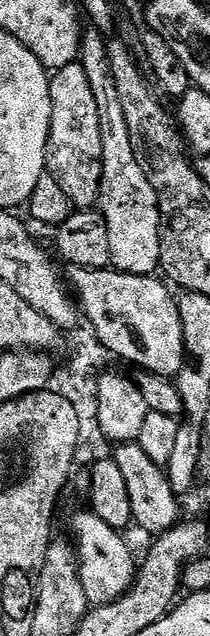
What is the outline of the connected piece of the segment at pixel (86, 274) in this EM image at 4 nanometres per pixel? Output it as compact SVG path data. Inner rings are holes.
M74 267L72 268L71 274L73 274L73 287L72 290L75 292L76 302L79 304L80 310L83 312L87 318L88 326L93 328L93 331L98 335L99 341L109 349L114 356L125 355L126 359L129 361L137 361L138 365L141 367L146 367L146 372L152 373L157 377L176 377L179 375L183 360L181 358L186 358L186 351L184 345L184 337L181 334L178 324L176 322L168 323L167 320L161 316L161 298L165 295L164 287L155 282L153 275L122 275L120 271L115 271L112 269L98 269L96 267Z

